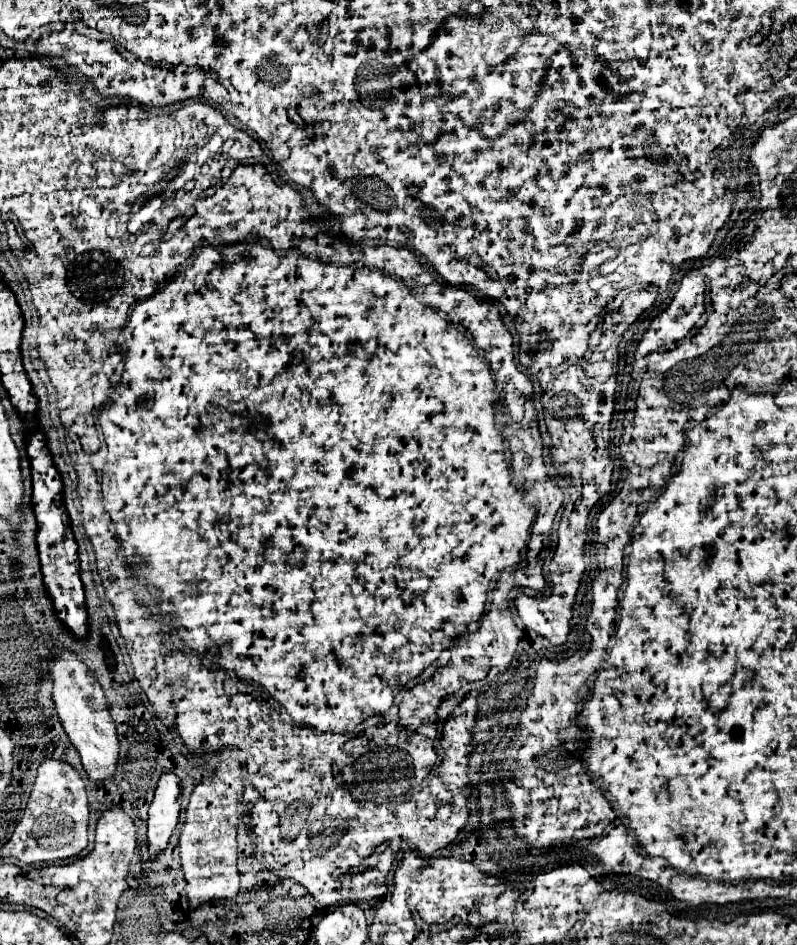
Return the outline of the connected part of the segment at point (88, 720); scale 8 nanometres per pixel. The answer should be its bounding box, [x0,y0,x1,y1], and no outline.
[51,650,121,784]

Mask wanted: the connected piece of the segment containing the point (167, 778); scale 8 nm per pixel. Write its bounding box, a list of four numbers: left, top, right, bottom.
[147,772,181,860]

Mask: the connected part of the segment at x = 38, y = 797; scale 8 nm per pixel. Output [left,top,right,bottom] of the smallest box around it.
[3,760,89,866]

